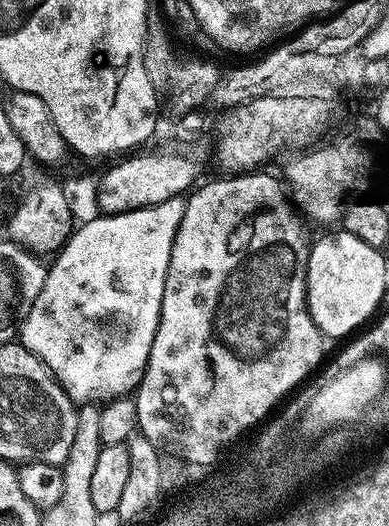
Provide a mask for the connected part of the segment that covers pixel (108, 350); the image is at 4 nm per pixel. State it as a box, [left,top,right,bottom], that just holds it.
[18,197,185,405]

